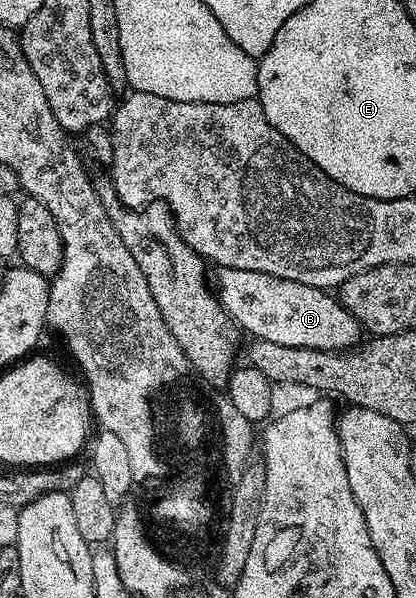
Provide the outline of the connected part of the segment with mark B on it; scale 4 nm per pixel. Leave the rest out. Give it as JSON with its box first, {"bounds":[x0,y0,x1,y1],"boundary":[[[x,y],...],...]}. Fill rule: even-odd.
{"bounds":[215,268,362,351],"boundary":[[[218,268],[216,272],[215,292],[218,301],[229,314],[234,326],[242,330],[245,328],[250,338],[279,343],[283,347],[344,351],[354,348],[362,336],[360,323],[343,308],[332,292],[259,271]]]}

